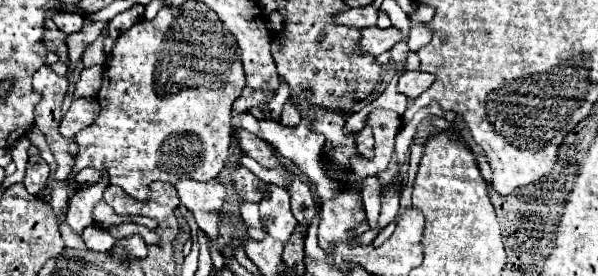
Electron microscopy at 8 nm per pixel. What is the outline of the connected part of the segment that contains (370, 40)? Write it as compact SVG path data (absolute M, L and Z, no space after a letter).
M372 26L372 28L362 28L360 34L362 34L362 38L360 38L362 48L366 48L366 52L376 54L376 56L382 54L382 52L392 50L394 44L406 40L404 34L402 34L398 28L380 30L378 26Z

